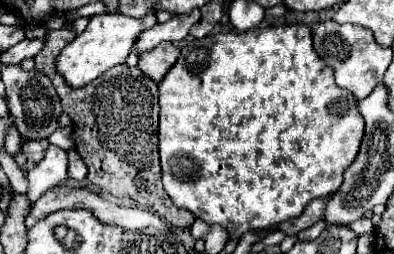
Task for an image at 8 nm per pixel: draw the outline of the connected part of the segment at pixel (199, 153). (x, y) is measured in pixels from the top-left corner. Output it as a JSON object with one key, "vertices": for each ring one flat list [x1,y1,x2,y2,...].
{"vertices":[[304,24,296,26,276,26,276,28,258,28,248,32,228,32,228,34,210,34,202,40,190,40,182,50,176,64,158,84,160,88,160,160,164,172,164,188,172,202,180,208,190,210,196,218,208,224,224,226,232,236,242,236,244,232,252,232,258,228,270,228,284,220,300,216,306,204,314,198,326,198,334,194,342,184,344,170,354,162,360,142,364,136,364,118,358,112,356,98,336,86,334,72,312,48,312,32]]}

